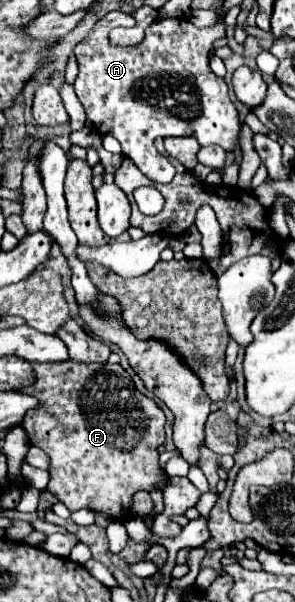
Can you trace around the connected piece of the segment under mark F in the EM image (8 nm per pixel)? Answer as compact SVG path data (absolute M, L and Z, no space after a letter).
M68 360L66 364L32 364L34 366L34 372L36 372L36 382L30 386L30 388L22 388L22 392L26 394L32 394L36 396L38 400L42 400L42 408L40 410L34 410L34 412L28 412L24 422L22 422L22 428L26 430L28 438L30 438L30 444L32 446L38 446L42 448L48 458L50 458L50 484L48 484L48 490L52 494L58 496L58 500L70 510L70 512L76 512L76 510L92 510L92 512L104 512L106 516L118 520L118 522L124 522L128 518L132 518L132 496L138 492L138 490L154 490L154 488L160 488L164 490L166 484L168 484L168 478L160 466L160 460L158 460L158 446L164 442L164 412L156 406L154 400L146 398L144 394L140 394L136 388L134 388L134 382L130 378L130 374L120 366L120 364L110 364L110 372L102 372L98 364L78 364L74 360Z

